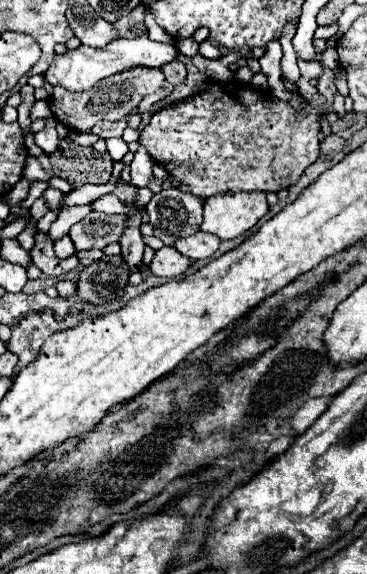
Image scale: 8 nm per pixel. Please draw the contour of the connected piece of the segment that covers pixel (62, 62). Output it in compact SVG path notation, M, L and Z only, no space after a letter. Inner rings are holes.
M140 36L140 38L132 38L132 40L120 38L120 40L110 42L106 48L78 46L76 50L68 50L62 56L54 56L54 62L50 64L50 68L44 76L52 86L64 86L68 90L80 92L80 90L86 90L86 88L92 88L94 84L98 84L98 80L120 74L120 72L130 70L134 66L162 68L164 64L172 62L176 56L178 56L178 50L172 44L152 42L148 36Z

